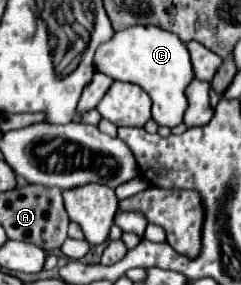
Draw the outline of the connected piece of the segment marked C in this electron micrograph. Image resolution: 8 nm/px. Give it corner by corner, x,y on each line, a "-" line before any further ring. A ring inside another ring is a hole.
131,26
117,30
111,40
101,44
93,58
95,70
111,76
119,82
133,82
141,86
153,100
153,120
159,126
177,126
183,122
187,108
185,88
193,80
193,68
185,44
163,28
155,26

